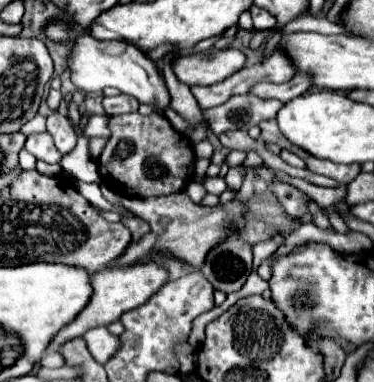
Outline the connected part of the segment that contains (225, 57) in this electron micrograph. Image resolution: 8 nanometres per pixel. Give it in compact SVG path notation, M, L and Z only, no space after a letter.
M229 47L211 53L181 55L173 61L173 71L187 85L213 85L245 67L245 53Z

